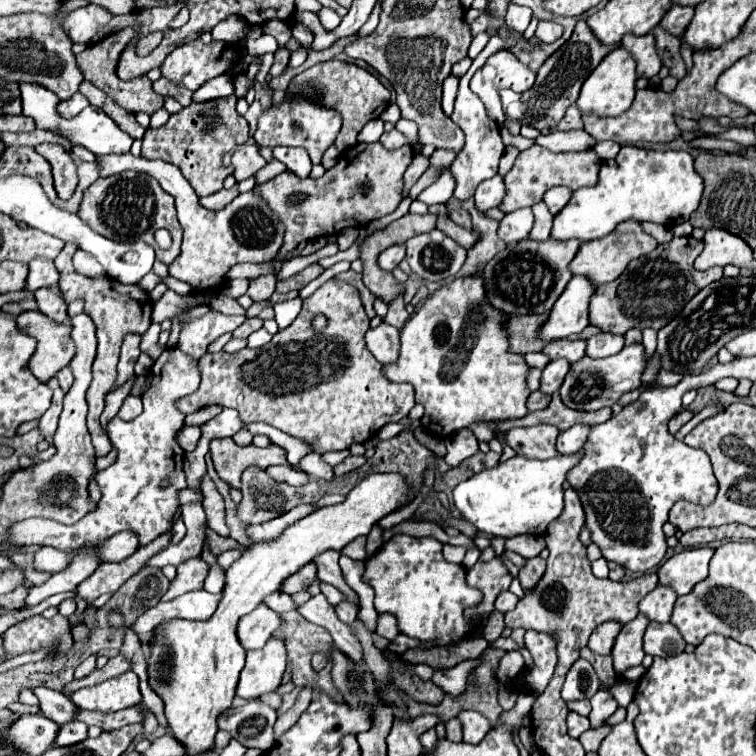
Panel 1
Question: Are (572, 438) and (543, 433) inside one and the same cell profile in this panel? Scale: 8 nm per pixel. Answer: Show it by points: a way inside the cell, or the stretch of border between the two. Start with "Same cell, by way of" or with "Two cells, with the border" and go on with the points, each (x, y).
Two cells, with the border (559, 455), (557, 449), (557, 439), (561, 431)

